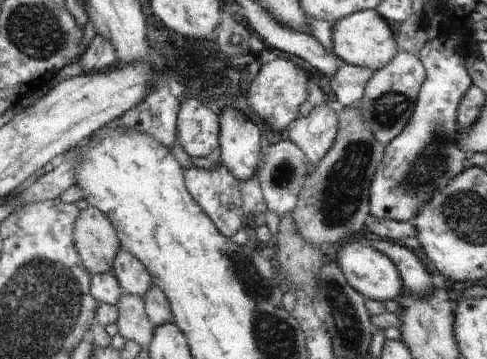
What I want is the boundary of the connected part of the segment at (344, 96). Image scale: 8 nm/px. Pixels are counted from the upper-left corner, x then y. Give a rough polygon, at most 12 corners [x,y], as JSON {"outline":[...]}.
{"outline":[[342,64],[329,78],[343,107],[354,106],[373,70]]}

